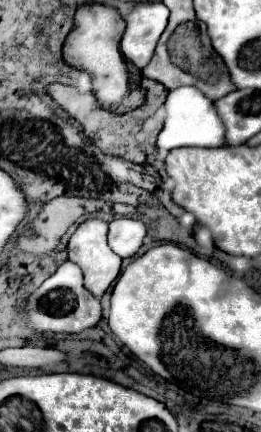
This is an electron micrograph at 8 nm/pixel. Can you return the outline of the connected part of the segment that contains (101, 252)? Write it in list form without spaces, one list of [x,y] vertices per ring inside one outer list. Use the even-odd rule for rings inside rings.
[[[92,218],[92,220],[82,222],[78,226],[78,230],[72,234],[70,242],[68,242],[68,260],[72,260],[74,264],[78,264],[82,268],[82,272],[84,272],[84,286],[88,286],[88,290],[96,298],[102,298],[102,294],[118,278],[120,268],[122,268],[122,258],[116,256],[110,250],[108,242],[106,242],[106,234],[108,234],[108,224],[98,220],[98,218]]]

